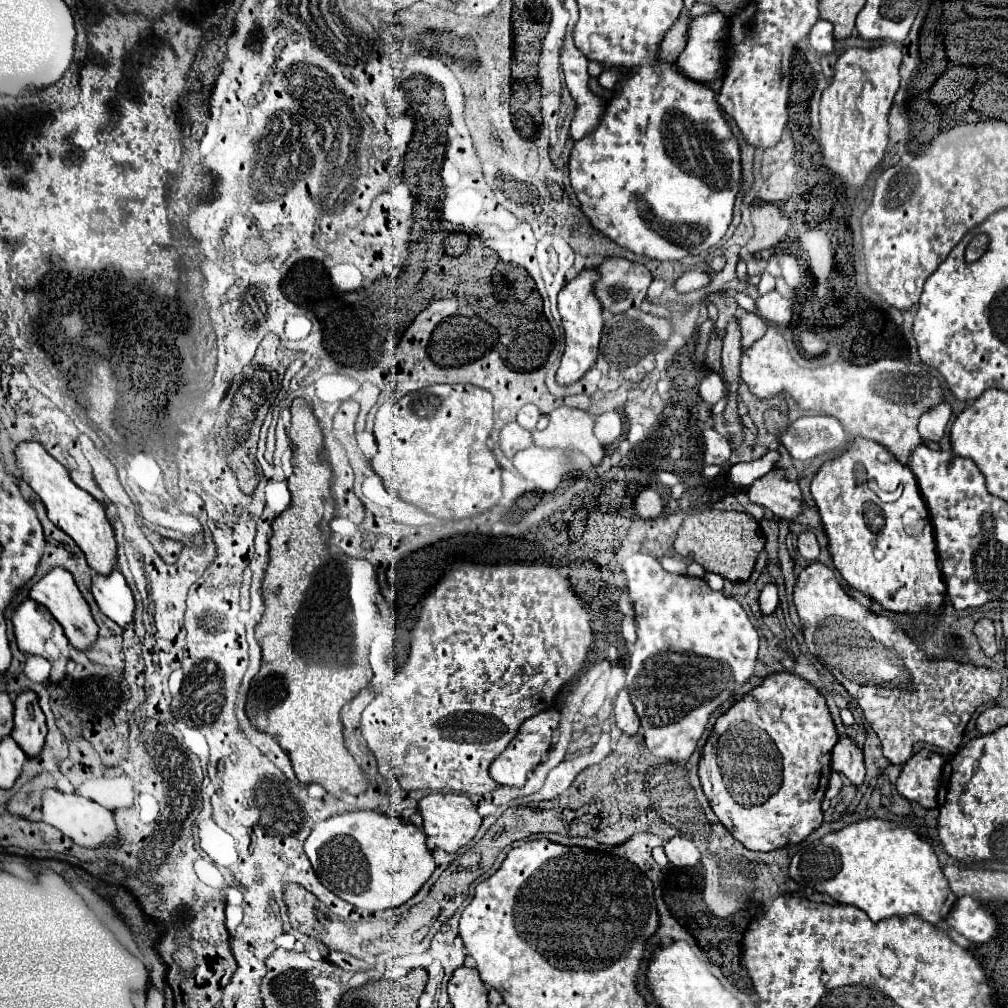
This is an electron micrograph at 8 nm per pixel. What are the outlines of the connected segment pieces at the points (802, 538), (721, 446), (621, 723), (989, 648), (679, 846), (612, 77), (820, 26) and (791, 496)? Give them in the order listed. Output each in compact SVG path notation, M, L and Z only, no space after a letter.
M805 530L805 532L799 534L797 546L799 546L799 554L801 554L803 558L807 558L807 560L815 560L815 558L819 556L817 538L815 538L815 534L809 532L809 530Z
M709 428L703 432L705 438L705 464L725 464L731 456L731 446L727 438L723 438L717 430Z
M627 688L617 694L615 704L613 704L613 714L615 714L617 726L619 726L625 734L629 734L629 736L637 734L637 730L639 730L639 716L637 716L637 712L635 712L631 700L629 700Z
M983 618L975 624L975 636L979 638L979 644L987 656L993 656L997 652L997 642L995 642L995 626L991 620Z
M675 836L671 838L667 844L665 844L665 852L667 852L667 858L675 864L675 866L681 866L681 868L691 868L699 862L701 854L697 850L697 846L691 842L691 840L685 840L681 836Z
M603 70L599 74L599 86L605 88L605 90L613 90L613 86L617 84L619 80L619 72L613 72L613 70Z
M817 20L815 26L809 32L809 44L819 52L819 54L831 54L833 52L833 24L827 20Z
M775 468L765 476L757 478L749 486L747 496L751 502L769 508L777 518L795 520L801 514L801 488L795 480L785 478L785 468Z

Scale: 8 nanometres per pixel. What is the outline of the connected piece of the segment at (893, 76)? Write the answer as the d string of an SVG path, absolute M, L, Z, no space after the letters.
M895 44L879 48L847 48L837 64L833 82L821 98L821 148L823 162L847 186L847 194L857 192L871 170L881 162L887 148L887 118L893 96L899 90L899 64L903 50Z

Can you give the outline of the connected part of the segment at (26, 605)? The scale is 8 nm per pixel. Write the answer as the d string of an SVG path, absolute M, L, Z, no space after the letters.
M25 600L13 614L13 626L15 626L15 636L17 636L17 646L25 654L41 656L51 664L49 672L49 682L59 684L65 678L67 672L67 662L69 662L69 640L65 640L65 632L61 632L61 626L53 616L47 612L47 608L41 608L35 600Z

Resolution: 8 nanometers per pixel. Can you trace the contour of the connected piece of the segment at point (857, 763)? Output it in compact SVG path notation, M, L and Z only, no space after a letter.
M847 736L835 744L831 766L837 766L837 772L845 774L855 786L863 784L863 778L865 778L863 750L857 746L855 738Z

